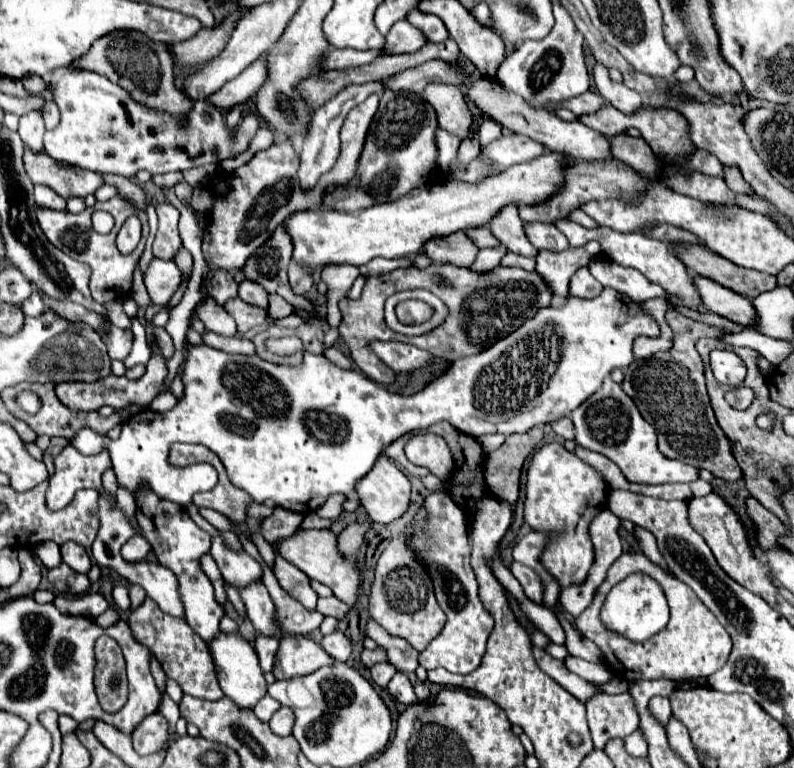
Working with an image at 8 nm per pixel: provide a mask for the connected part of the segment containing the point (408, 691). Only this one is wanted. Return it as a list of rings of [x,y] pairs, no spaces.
[[[395,673],[395,677],[389,681],[389,685],[387,685],[387,691],[389,691],[389,695],[397,701],[397,703],[401,703],[401,705],[415,705],[415,703],[419,703],[419,699],[417,699],[417,695],[415,695],[415,691],[413,691],[413,683],[411,683],[411,677],[407,677],[405,673]]]

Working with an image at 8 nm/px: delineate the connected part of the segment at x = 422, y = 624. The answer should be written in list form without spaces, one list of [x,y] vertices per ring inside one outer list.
[[[399,535],[389,543],[389,547],[381,553],[375,577],[369,593],[369,615],[393,637],[405,639],[419,653],[427,649],[427,645],[435,639],[435,635],[443,629],[445,619],[443,611],[435,601],[431,579],[423,571],[423,567],[415,561],[411,551],[407,551],[405,535]]]

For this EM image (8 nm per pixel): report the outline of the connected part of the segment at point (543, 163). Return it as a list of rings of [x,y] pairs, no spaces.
[[[541,155],[537,159],[513,165],[499,175],[493,175],[491,179],[483,179],[483,183],[475,183],[471,187],[469,183],[445,183],[445,185],[431,185],[431,187],[419,187],[415,191],[409,191],[403,195],[403,199],[397,199],[395,203],[377,203],[373,207],[355,211],[355,213],[339,213],[329,209],[315,209],[315,211],[301,211],[287,219],[287,231],[293,239],[293,257],[299,265],[311,267],[313,273],[319,273],[325,265],[365,265],[375,257],[407,257],[419,253],[423,243],[435,235],[451,235],[455,231],[467,229],[467,227],[481,227],[487,221],[491,221],[497,211],[507,203],[541,203],[541,199],[547,199],[551,193],[557,191],[561,185],[561,161],[563,155]]]

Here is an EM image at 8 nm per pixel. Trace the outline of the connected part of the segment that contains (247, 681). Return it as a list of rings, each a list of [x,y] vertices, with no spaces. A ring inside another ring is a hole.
[[[221,633],[215,643],[209,643],[211,655],[217,663],[217,677],[223,693],[239,707],[239,709],[253,709],[257,701],[267,693],[267,683],[263,671],[259,667],[259,659],[255,649],[239,635],[239,633]]]

